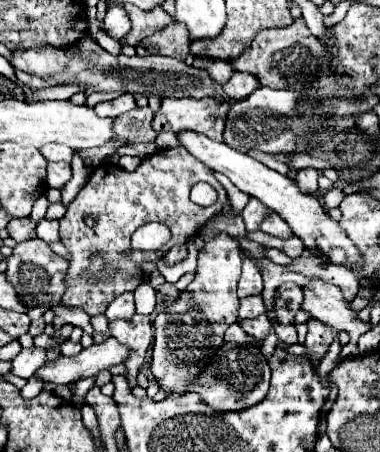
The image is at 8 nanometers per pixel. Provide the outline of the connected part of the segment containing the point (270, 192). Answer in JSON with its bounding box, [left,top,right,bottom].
[176,131,362,265]

